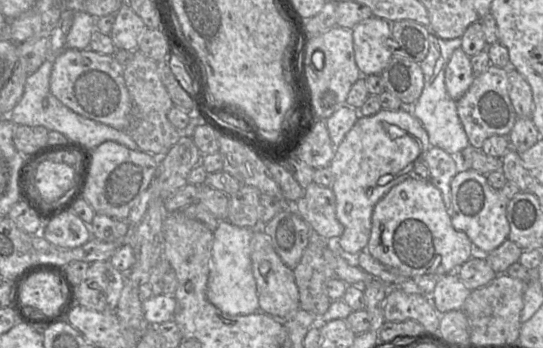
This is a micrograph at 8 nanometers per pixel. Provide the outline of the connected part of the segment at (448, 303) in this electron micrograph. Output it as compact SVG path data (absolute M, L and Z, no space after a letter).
M455 273L441 277L433 287L430 300L439 314L462 310L470 290Z

